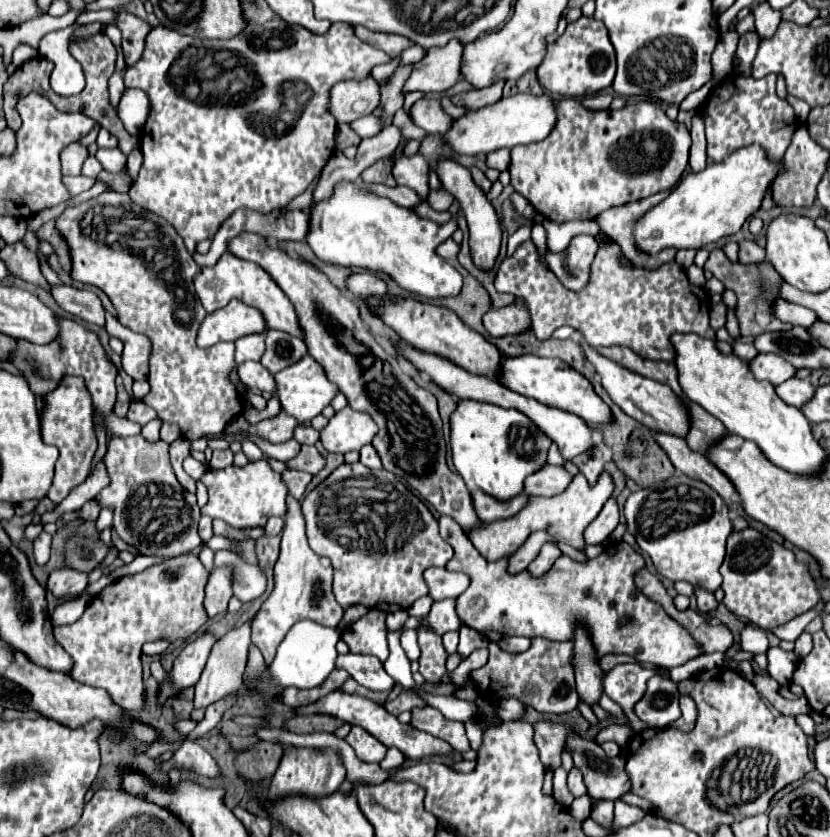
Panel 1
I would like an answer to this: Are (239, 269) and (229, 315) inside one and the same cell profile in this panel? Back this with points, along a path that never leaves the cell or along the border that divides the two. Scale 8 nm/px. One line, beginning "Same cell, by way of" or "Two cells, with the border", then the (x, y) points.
Two cells, with the border (207, 313), (215, 312), (227, 306), (233, 299), (237, 299), (237, 301), (245, 302), (245, 305), (257, 308), (263, 314), (269, 329)

